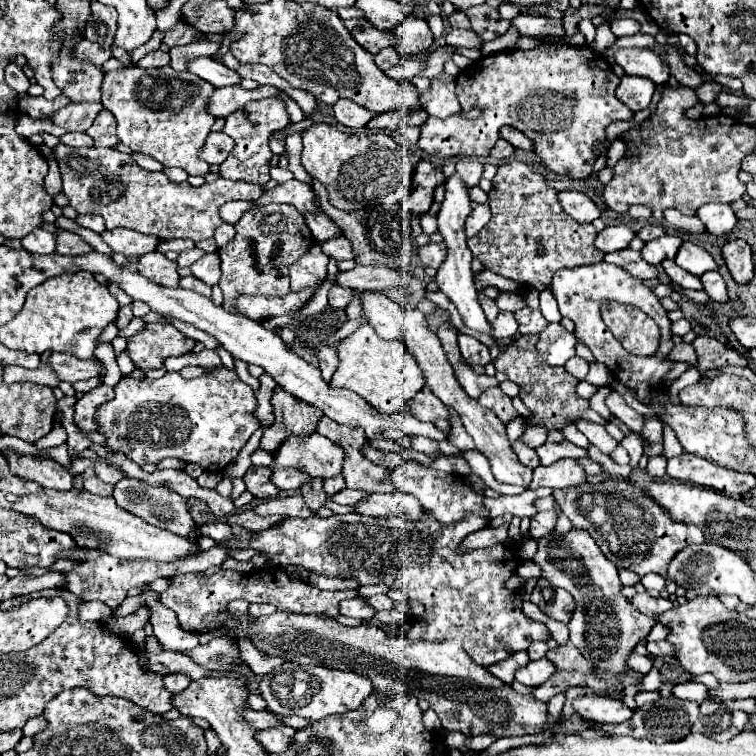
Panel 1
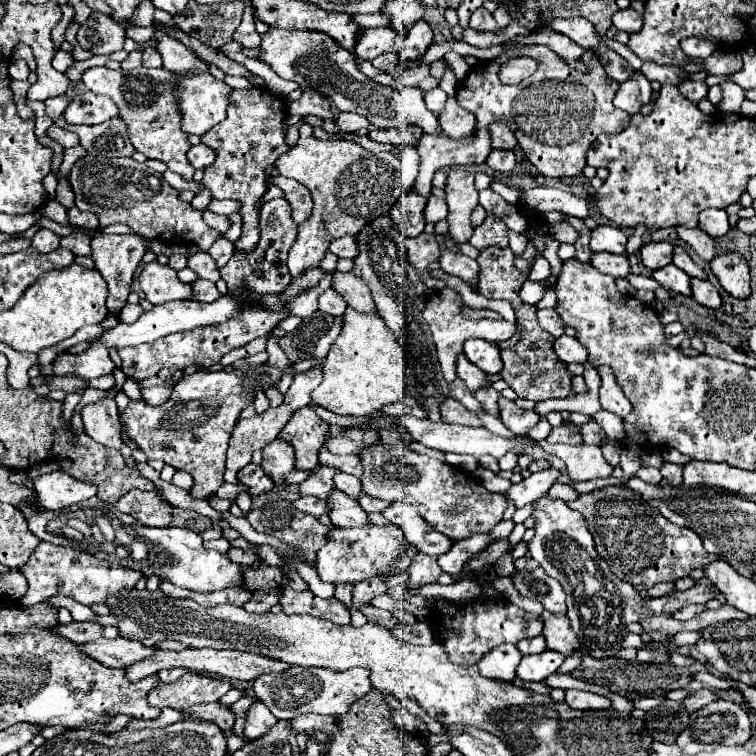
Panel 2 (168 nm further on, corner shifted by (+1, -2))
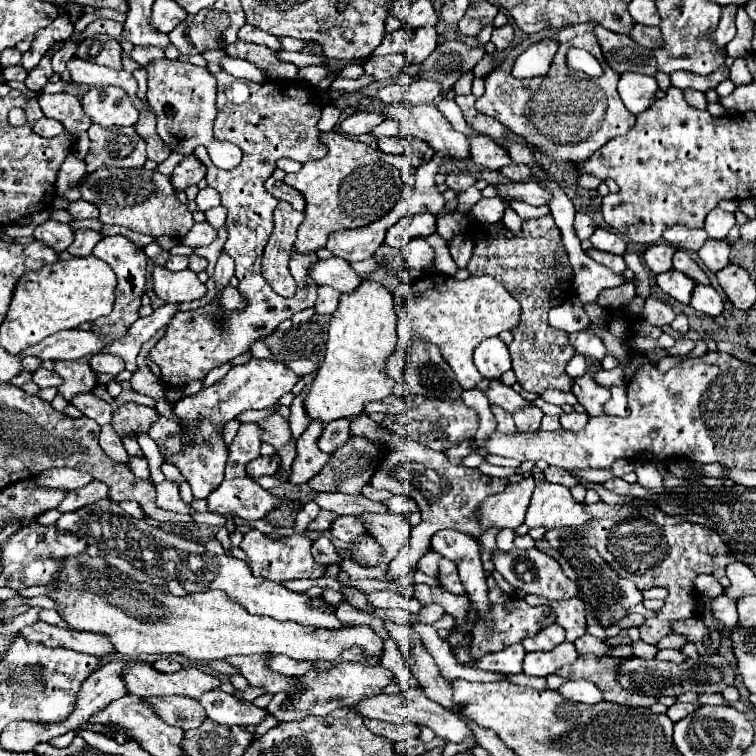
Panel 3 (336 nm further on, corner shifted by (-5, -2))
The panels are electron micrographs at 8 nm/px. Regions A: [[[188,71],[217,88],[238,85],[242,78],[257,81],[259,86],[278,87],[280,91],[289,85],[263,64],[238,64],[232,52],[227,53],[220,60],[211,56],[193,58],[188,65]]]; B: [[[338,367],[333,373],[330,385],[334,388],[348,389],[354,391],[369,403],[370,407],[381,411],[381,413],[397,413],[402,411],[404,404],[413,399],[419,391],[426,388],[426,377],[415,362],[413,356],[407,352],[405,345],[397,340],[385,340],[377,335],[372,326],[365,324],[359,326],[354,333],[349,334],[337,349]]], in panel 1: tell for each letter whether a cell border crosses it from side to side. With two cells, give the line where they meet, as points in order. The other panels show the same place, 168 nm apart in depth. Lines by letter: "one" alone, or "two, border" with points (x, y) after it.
A: two, border (219, 62), (223, 62), (230, 68), (233, 68), (242, 77)
B: one

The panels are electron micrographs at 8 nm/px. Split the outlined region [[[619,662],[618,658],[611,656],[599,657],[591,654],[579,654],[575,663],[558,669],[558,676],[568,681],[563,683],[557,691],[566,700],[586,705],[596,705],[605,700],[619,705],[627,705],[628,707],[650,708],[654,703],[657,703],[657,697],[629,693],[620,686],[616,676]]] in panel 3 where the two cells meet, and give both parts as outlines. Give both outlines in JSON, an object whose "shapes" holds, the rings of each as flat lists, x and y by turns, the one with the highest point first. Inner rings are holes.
{"shapes":[[[579,654,575,663,561,667,557,674,569,681,591,681,602,691,605,701,611,703,647,708,657,703,657,697,629,693,620,686,616,676,619,662,618,658,611,656]],[[566,681,557,690,562,698,576,703,596,705,604,701,603,693,591,681]]]}

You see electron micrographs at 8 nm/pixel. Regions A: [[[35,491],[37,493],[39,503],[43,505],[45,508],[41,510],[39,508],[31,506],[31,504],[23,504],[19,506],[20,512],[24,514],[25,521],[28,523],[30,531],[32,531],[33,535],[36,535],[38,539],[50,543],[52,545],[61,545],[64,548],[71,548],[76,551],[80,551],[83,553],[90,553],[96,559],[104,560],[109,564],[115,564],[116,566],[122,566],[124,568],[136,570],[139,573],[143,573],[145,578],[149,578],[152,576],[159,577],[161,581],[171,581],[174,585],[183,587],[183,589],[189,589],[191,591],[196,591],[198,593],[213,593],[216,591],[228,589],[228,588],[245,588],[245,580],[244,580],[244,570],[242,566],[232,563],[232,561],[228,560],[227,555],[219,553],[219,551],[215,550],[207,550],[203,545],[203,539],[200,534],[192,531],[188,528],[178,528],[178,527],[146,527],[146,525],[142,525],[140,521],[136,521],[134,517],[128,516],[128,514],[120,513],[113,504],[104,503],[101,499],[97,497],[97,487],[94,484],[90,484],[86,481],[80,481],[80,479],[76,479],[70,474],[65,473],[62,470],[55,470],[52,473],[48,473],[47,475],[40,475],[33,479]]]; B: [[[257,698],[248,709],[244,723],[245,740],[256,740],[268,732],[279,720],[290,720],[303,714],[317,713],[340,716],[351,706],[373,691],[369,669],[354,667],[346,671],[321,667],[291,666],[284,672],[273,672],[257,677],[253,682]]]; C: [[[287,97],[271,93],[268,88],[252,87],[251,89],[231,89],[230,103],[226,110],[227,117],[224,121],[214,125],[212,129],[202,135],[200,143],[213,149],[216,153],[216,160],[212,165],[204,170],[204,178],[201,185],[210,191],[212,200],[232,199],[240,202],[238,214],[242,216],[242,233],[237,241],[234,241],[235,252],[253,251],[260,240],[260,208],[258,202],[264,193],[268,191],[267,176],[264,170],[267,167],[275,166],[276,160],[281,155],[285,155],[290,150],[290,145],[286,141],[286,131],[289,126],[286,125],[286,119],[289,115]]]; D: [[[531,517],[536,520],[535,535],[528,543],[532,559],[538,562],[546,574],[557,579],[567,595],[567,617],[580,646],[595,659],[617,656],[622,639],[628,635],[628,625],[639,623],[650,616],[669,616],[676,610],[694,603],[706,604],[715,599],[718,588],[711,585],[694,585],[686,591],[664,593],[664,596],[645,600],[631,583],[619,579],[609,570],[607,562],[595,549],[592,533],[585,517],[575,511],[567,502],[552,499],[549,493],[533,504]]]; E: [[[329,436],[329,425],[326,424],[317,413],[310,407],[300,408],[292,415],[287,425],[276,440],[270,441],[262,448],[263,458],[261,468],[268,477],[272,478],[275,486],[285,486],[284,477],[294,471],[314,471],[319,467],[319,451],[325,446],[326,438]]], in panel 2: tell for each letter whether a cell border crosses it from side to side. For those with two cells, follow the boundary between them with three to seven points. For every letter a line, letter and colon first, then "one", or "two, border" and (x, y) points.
A: two, border (96, 496), (90, 496), (79, 503), (71, 504), (62, 509), (45, 509)
B: two, border (257, 700), (259, 699), (278, 720)
C: one
D: one
E: two, border (278, 436), (286, 439), (291, 444), (295, 468)

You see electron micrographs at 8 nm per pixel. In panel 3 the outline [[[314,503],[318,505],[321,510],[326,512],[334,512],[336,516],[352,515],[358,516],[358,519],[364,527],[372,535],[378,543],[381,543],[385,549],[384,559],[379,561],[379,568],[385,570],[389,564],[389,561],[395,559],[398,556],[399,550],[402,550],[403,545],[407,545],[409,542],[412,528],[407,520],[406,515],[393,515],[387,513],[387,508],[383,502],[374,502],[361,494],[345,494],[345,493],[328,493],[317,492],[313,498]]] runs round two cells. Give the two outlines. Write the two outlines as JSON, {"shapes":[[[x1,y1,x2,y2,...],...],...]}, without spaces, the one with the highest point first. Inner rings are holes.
{"shapes":[[[317,492,313,501,321,510,334,512,336,516,387,512,383,502,371,501,361,494]],[[361,513,358,519,378,543,385,549,384,559,379,561,379,568,385,570,389,561,398,556,399,550,409,542,412,528,406,515,391,513]]]}

